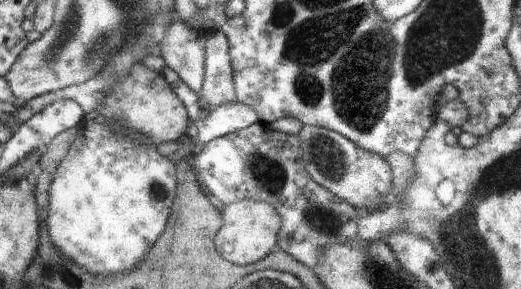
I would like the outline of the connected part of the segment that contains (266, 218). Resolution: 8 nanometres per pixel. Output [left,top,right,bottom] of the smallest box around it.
[214,199,282,265]

